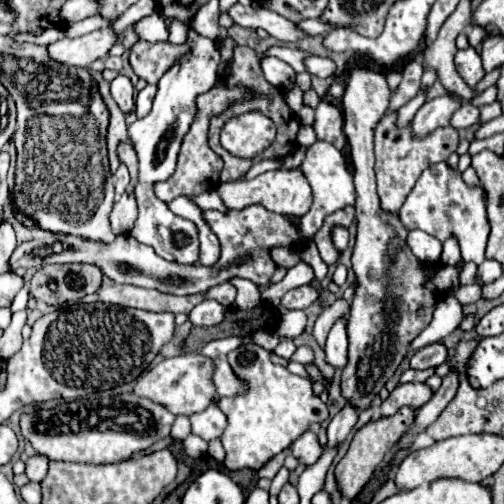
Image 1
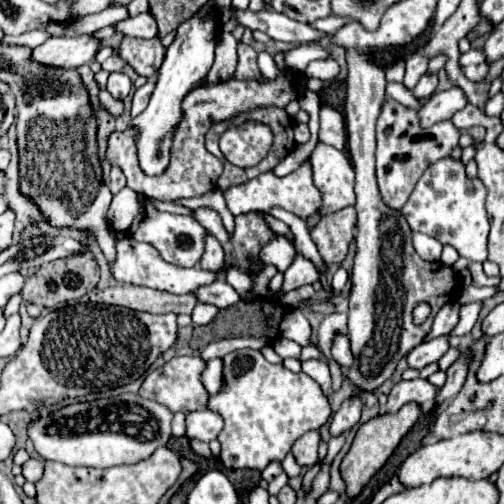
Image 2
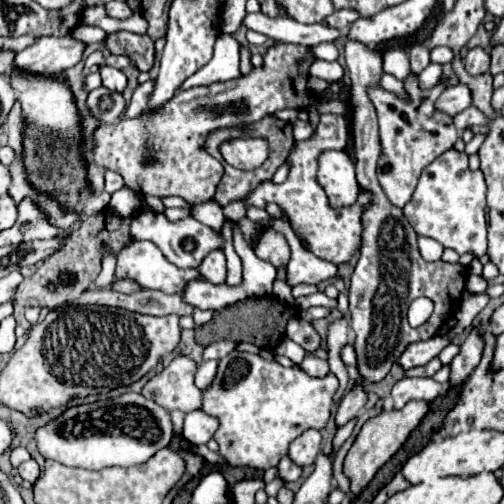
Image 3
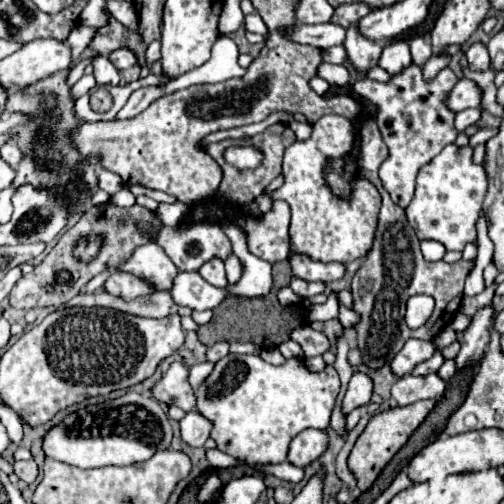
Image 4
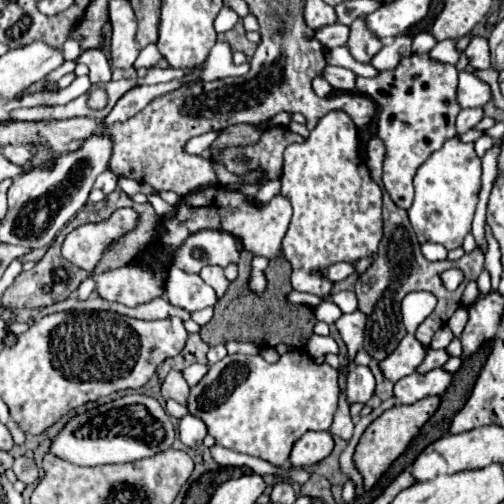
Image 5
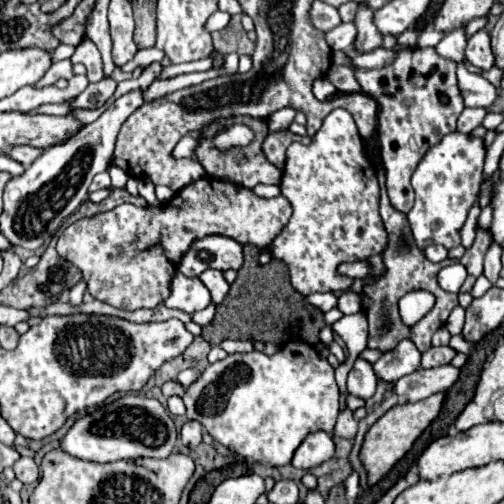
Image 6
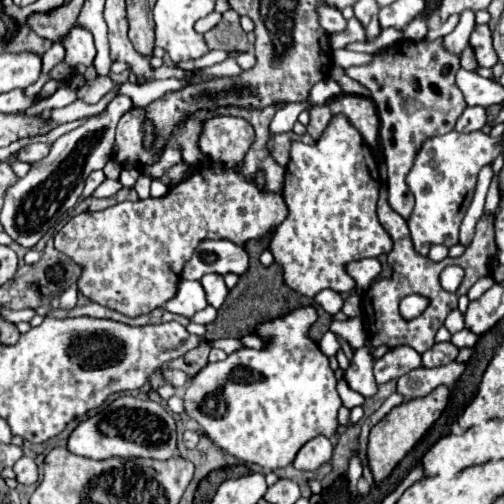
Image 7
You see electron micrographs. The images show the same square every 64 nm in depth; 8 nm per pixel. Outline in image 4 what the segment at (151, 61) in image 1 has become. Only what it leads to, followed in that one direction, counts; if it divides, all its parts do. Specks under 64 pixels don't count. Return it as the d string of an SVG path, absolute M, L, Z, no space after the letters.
M110 18L110 24L104 28L98 28L96 38L90 44L92 50L96 50L98 54L108 56L110 52L118 50L118 48L130 48L140 66L146 66L146 44L142 40L142 36L138 32L130 32L126 30L118 20Z

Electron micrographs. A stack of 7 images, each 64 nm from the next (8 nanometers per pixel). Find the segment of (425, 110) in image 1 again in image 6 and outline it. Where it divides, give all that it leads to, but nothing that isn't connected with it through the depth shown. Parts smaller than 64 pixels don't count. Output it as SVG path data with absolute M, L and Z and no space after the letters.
M458 64L458 88L462 92L464 106L468 108L476 108L476 106L488 108L498 96L496 88L488 84L488 80L484 80L480 74L468 72L464 64Z

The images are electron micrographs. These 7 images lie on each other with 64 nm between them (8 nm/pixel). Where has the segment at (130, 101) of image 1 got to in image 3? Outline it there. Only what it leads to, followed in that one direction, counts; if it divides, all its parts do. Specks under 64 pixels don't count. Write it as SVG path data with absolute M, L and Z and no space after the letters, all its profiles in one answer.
M100 66L100 74L102 74L102 82L104 86L110 90L110 92L124 92L126 84L128 84L128 78L124 76L122 70L116 70L116 68L110 68L110 66Z

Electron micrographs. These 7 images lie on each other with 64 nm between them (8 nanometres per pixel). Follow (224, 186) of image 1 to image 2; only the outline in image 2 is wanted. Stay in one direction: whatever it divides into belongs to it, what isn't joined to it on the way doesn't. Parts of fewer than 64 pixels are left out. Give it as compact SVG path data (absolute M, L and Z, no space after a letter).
M308 162L284 178L278 178L272 172L264 172L248 182L230 186L224 190L224 198L226 198L228 210L234 216L238 216L240 212L250 212L250 210L268 212L274 206L280 206L280 208L300 216L302 220L306 220L312 212L316 212L316 208L320 208L320 192L316 192L316 186L312 184L312 168L308 168Z

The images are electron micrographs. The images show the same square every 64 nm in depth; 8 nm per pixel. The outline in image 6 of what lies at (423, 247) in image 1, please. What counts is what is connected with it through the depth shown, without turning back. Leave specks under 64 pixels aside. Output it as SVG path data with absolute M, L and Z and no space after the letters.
M432 244L432 246L426 246L426 248L424 248L424 254L426 254L426 258L432 260L432 262L442 262L442 260L448 256L448 250L446 250L444 246Z

